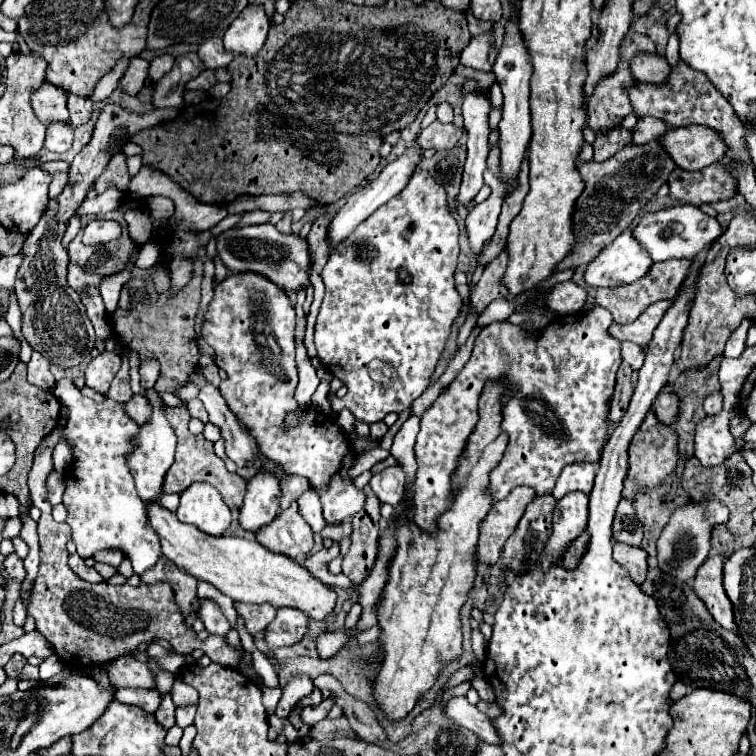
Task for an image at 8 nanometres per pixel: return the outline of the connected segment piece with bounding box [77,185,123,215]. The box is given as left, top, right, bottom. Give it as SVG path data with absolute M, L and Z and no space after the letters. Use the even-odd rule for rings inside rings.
M109 185L109 189L101 195L97 195L95 199L85 199L83 207L77 211L77 215L97 215L97 213L109 213L113 209L117 209L123 201L123 193L117 191L113 185Z

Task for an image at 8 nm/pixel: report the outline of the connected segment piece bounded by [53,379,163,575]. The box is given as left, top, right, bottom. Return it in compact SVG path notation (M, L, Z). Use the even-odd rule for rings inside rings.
M59 379L53 395L69 407L65 435L75 445L71 467L65 471L63 503L69 511L67 523L71 525L77 553L87 559L99 549L119 547L131 559L135 573L143 575L163 553L157 533L147 525L145 503L137 495L125 465L125 453L131 451L131 437L137 435L139 425L127 417L121 403L111 399L95 403L83 397L71 379Z

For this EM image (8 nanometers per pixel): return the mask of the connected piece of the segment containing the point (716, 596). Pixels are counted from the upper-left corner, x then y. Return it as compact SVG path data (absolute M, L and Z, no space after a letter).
M723 557L705 559L705 563L699 567L695 575L693 589L703 599L715 621L723 629L739 635L739 627L733 615L733 605L723 589Z

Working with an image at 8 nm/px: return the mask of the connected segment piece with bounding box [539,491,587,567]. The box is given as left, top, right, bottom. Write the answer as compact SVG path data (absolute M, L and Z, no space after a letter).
M567 493L561 501L557 501L553 513L553 533L545 545L543 557L539 557L539 565L547 567L553 563L561 563L559 557L563 549L581 533L587 525L587 495L585 493Z

